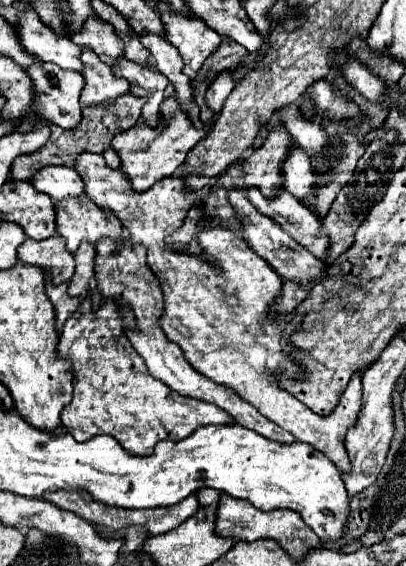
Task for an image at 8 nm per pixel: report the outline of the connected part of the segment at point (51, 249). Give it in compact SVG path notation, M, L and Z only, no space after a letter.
M53 236L47 240L31 240L27 238L23 242L25 246L19 246L17 256L25 264L41 266L51 276L51 282L57 286L61 282L69 282L75 270L73 254L65 248L65 238Z

